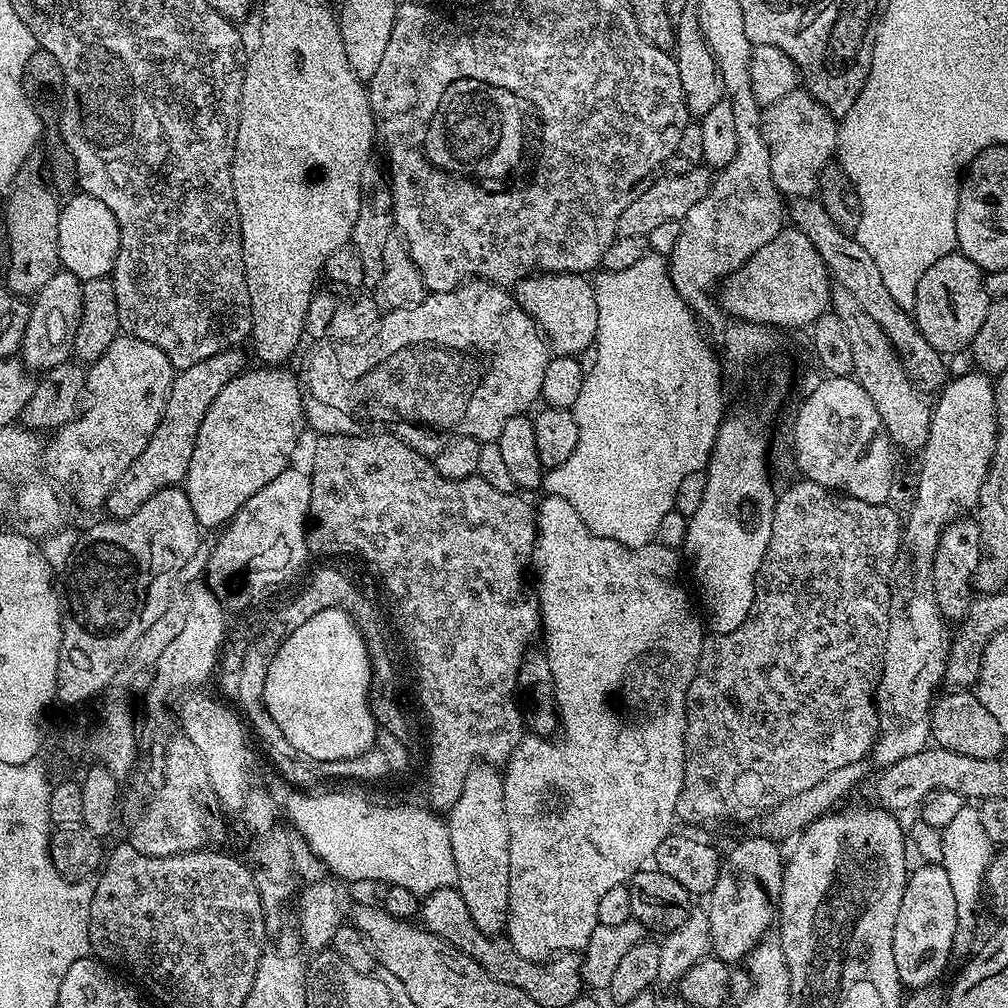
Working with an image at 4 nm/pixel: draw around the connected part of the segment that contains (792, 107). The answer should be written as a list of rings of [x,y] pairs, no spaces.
[[[797,90],[786,94],[786,98],[778,98],[778,102],[767,105],[763,109],[760,117],[760,129],[766,138],[768,149],[772,155],[772,181],[781,197],[815,197],[820,186],[822,170],[836,155],[837,117],[829,114],[826,106],[819,104],[810,93]]]

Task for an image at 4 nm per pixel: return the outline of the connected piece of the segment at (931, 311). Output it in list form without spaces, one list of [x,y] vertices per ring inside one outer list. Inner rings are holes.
[[[959,250],[946,254],[946,258],[938,258],[938,262],[934,262],[934,266],[930,266],[926,274],[922,274],[922,282],[918,282],[914,323],[917,330],[926,338],[926,342],[934,346],[934,350],[941,354],[960,352],[963,348],[965,351],[978,334],[978,330],[982,330],[982,322],[986,322],[986,310],[990,303],[984,279],[986,279],[984,269],[978,267],[970,258],[966,258]]]

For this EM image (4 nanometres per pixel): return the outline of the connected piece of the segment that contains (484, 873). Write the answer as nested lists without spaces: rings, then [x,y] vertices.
[[[474,766],[466,774],[458,802],[447,809],[446,823],[462,902],[482,934],[500,936],[507,929],[510,910],[510,826],[506,826],[503,775],[492,766]]]

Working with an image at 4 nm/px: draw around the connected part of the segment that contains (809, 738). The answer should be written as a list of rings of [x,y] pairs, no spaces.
[[[801,479],[800,484],[794,484],[785,492],[781,491],[776,497],[776,509],[774,510],[774,522],[772,523],[772,533],[770,534],[770,542],[766,554],[762,558],[762,566],[756,575],[756,589],[754,590],[754,602],[750,606],[750,614],[746,618],[746,622],[742,622],[742,626],[738,626],[738,630],[734,630],[730,634],[722,634],[721,636],[713,635],[711,638],[705,639],[704,648],[700,652],[700,661],[696,667],[694,678],[688,687],[688,697],[686,698],[686,734],[684,735],[684,785],[682,786],[682,794],[678,794],[678,802],[676,803],[676,819],[688,824],[712,824],[715,820],[728,820],[733,816],[736,820],[752,820],[763,817],[765,813],[770,812],[772,808],[776,808],[784,799],[790,798],[792,795],[798,795],[804,790],[817,785],[818,782],[825,778],[826,775],[833,773],[834,770],[841,769],[852,762],[858,762],[865,759],[871,753],[873,744],[876,743],[876,723],[878,722],[878,714],[876,713],[876,687],[880,681],[880,675],[884,669],[884,651],[886,650],[886,634],[890,630],[890,585],[888,575],[890,574],[890,566],[894,562],[894,558],[898,554],[898,546],[900,545],[900,530],[902,527],[902,516],[892,509],[888,504],[871,504],[870,502],[862,502],[858,498],[841,494],[835,490],[824,488],[821,484],[815,484],[809,480]]]

